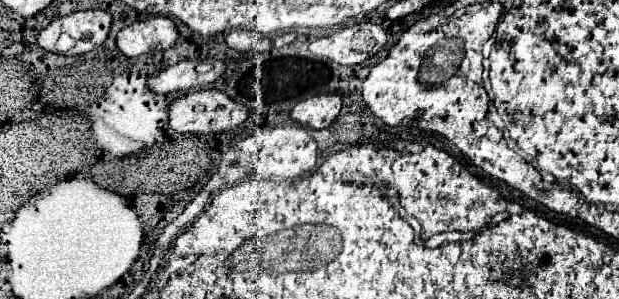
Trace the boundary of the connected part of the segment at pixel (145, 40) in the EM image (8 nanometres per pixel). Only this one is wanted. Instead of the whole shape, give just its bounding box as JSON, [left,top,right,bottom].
[117,16,179,58]

